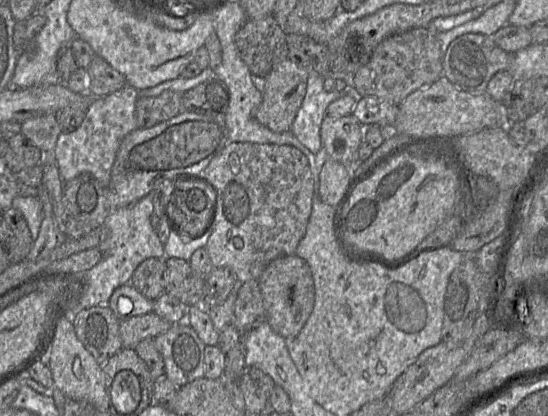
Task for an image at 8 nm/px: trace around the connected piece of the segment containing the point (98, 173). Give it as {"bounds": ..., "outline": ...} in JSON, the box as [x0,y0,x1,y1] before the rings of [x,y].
{"bounds":[53,85,138,187],"outline":[[[130,85],[102,96],[94,98],[89,105],[81,125],[72,132],[61,132],[53,150],[59,173],[63,181],[88,172],[102,185],[108,187],[111,169],[123,138],[138,128],[135,116],[135,105],[138,90]]]}

